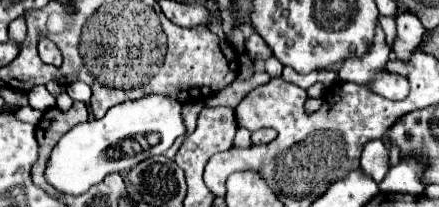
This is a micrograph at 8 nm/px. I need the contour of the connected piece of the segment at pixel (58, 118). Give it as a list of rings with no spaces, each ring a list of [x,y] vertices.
[[[75,102],[69,112],[61,112],[59,108],[51,108],[43,114],[41,122],[37,124],[37,142],[39,142],[39,158],[33,164],[33,184],[37,188],[45,188],[47,180],[43,178],[43,166],[47,164],[47,158],[51,154],[51,148],[59,142],[59,138],[69,132],[75,124],[87,122],[89,112],[87,104]]]

